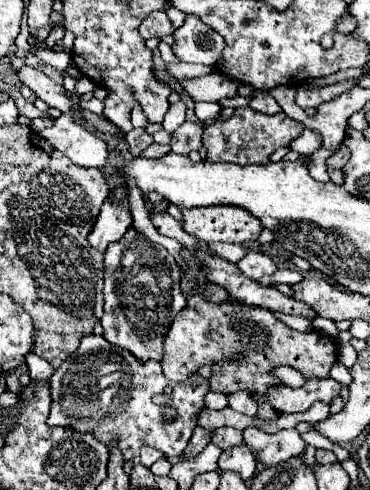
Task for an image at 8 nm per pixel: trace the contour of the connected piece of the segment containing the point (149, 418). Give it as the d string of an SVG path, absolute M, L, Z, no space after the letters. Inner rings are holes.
M88 335L50 377L52 405L46 423L70 427L80 433L92 433L106 447L116 441L124 461L138 457L140 447L144 445L156 447L164 457L174 457L186 449L196 427L198 413L204 409L204 395L208 389L208 379L200 375L192 375L184 383L172 383L162 375L160 361L152 359L148 363L140 363L140 359L130 351L112 347L104 335ZM166 387L172 389L168 395L168 407L176 411L172 419L164 419L162 415L166 405L156 405L152 401L154 395L164 395ZM108 391L114 391L116 395L108 399Z

